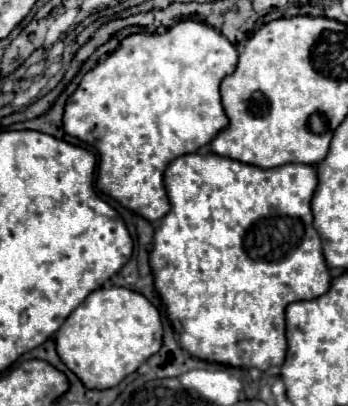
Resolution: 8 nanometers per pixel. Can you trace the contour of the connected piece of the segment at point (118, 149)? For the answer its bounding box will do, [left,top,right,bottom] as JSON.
[63,20,237,222]

